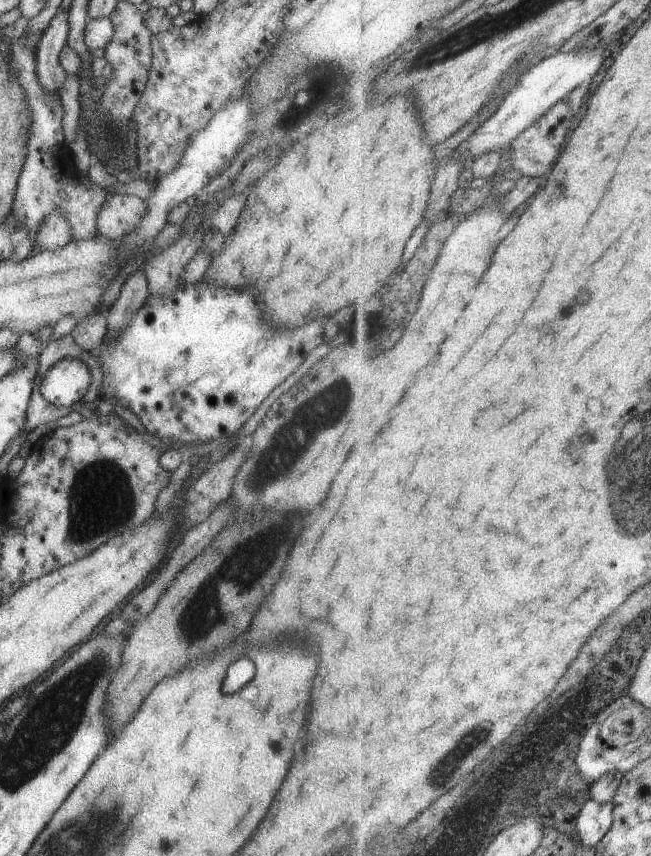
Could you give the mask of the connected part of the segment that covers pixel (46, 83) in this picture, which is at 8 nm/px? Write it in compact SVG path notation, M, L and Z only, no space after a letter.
M66 11L55 14L36 42L34 71L38 83L51 95L57 95L63 86L66 72L60 67L58 54L68 35Z

